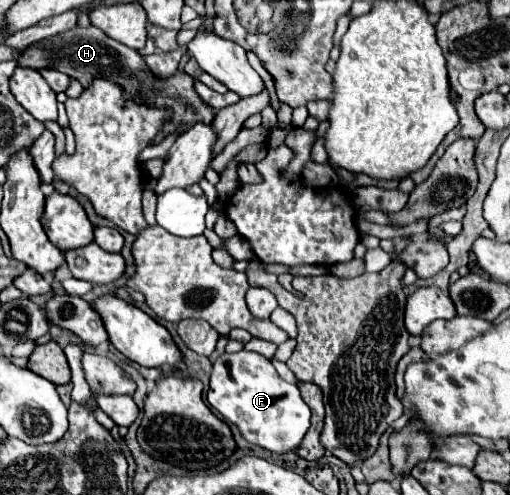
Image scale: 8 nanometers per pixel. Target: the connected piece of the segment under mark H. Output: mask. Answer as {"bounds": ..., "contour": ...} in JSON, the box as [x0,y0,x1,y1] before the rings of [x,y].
{"bounds":[17,26,215,142],"contour":[[[95,26],[91,28],[73,28],[69,32],[51,36],[47,40],[41,40],[41,44],[37,48],[29,48],[23,52],[23,56],[17,60],[19,66],[29,66],[33,70],[41,70],[41,68],[55,68],[59,72],[65,72],[67,76],[77,78],[83,86],[89,84],[91,78],[111,78],[115,82],[119,82],[125,88],[125,94],[133,100],[137,100],[139,104],[147,104],[147,106],[169,106],[173,110],[173,120],[169,124],[165,124],[165,130],[153,140],[159,142],[165,134],[173,132],[179,124],[187,124],[193,126],[195,122],[205,122],[209,124],[215,114],[209,106],[205,106],[201,102],[201,98],[195,94],[193,90],[193,80],[187,74],[177,72],[173,78],[161,82],[157,80],[149,68],[145,66],[141,54],[133,48],[127,48],[115,40],[111,40],[109,36],[105,36],[103,32],[99,32]]]}

